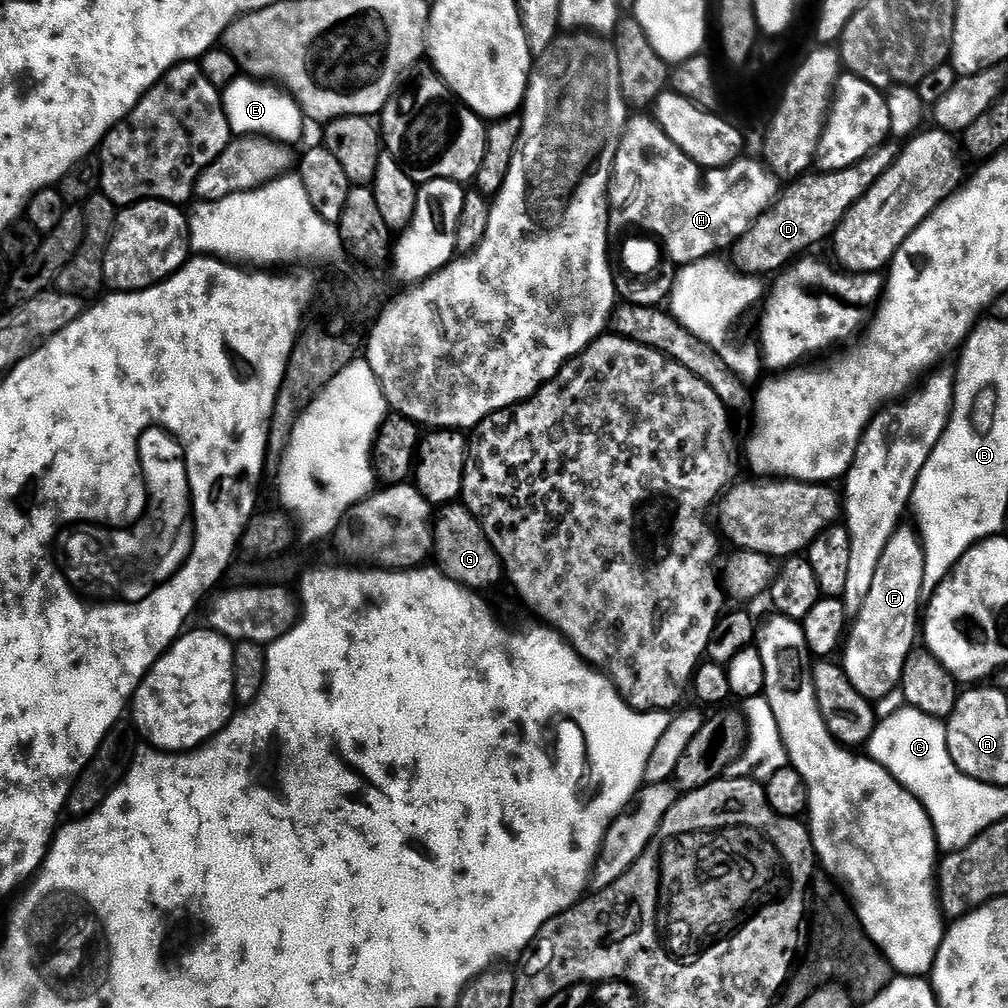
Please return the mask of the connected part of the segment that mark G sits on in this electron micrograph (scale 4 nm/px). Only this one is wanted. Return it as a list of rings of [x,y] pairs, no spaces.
[[[457,502],[441,507],[436,520],[437,536],[434,549],[438,567],[454,582],[463,584],[465,588],[473,590],[485,590],[484,588],[496,588],[505,579],[506,573],[500,556],[494,550],[490,538],[486,538],[486,530],[470,514],[470,510],[463,503]]]

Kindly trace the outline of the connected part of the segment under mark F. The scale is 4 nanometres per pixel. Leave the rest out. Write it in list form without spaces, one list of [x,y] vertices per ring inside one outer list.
[[[901,526],[886,542],[886,550],[882,550],[882,559],[878,561],[878,570],[874,574],[874,583],[870,586],[870,595],[862,602],[862,610],[855,613],[842,648],[842,667],[846,678],[854,682],[854,690],[868,700],[879,702],[892,691],[900,688],[900,680],[904,676],[904,667],[908,657],[912,655],[918,644],[918,633],[922,628],[922,601],[925,599],[924,579],[926,578],[926,558],[924,542],[915,527]]]

